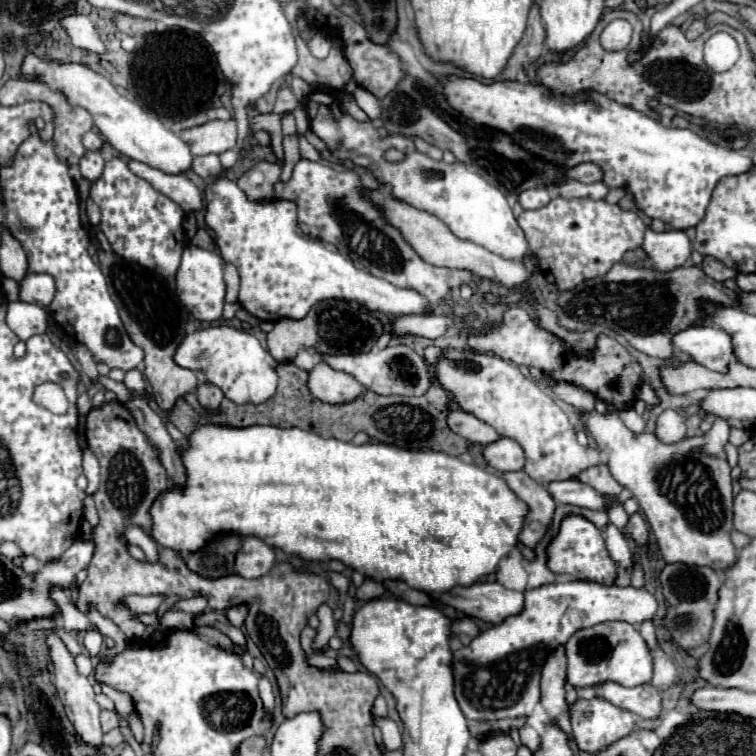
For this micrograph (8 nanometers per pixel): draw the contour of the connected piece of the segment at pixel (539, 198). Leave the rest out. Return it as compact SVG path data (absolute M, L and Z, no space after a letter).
M534 188L534 190L524 190L520 194L520 204L524 210L536 210L542 208L550 202L550 192L546 188Z

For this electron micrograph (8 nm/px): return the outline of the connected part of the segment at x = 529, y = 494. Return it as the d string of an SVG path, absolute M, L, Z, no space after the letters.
M506 472L504 478L512 492L530 506L530 514L526 516L524 528L520 532L520 542L536 548L552 524L556 502L552 496L548 496L548 490L536 484L526 472Z

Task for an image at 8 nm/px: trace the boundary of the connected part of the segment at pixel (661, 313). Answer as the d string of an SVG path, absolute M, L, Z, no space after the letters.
M620 262L614 264L606 276L592 278L574 290L560 294L558 300L568 316L586 324L590 322L606 326L616 334L622 334L636 350L648 356L670 360L674 356L672 336L684 328L690 328L692 324L700 324L706 318L704 308L700 308L702 302L736 306L740 302L740 294L708 278L700 266L680 266L660 272L652 268L652 264L640 266Z

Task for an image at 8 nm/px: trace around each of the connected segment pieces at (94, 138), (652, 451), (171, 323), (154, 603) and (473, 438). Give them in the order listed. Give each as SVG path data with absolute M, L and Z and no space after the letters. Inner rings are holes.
M88 132L88 134L82 138L82 144L84 144L84 148L86 148L86 150L102 150L104 140L102 140L98 134Z
M602 400L596 402L594 410L590 412L580 412L580 420L598 444L598 450L606 454L606 462L610 468L610 474L616 478L620 486L632 492L632 496L638 500L656 540L658 548L668 564L672 562L682 562L682 564L696 564L696 566L710 566L716 572L728 568L736 560L736 550L730 542L730 532L732 532L732 476L730 476L730 466L726 460L724 446L728 444L730 438L730 424L726 420L714 418L714 424L708 434L694 436L694 438L684 438L674 444L662 442L654 432L642 432L634 434L624 426L620 420L618 412L604 404Z
M100 252L100 268L106 276L108 292L120 310L118 314L132 342L144 350L144 364L146 364L144 376L150 384L152 396L162 412L170 412L180 398L184 398L188 392L196 392L196 384L198 384L196 374L192 370L180 368L172 360L176 346L180 344L186 332L184 306L178 300L178 296L170 290L164 278L160 280L158 276L156 280L156 274L152 274L152 270L140 268L138 264L132 264L130 268L130 262L116 256L114 252ZM156 298L158 298L158 304L156 304Z
M126 596L122 604L128 606L128 610L134 614L152 614L162 604L162 600L164 596Z
M452 410L450 412L448 426L450 426L452 432L466 438L468 442L478 442L482 446L488 446L488 444L500 440L500 434L492 426L484 424L476 416L472 416L468 412L462 412L462 410Z

